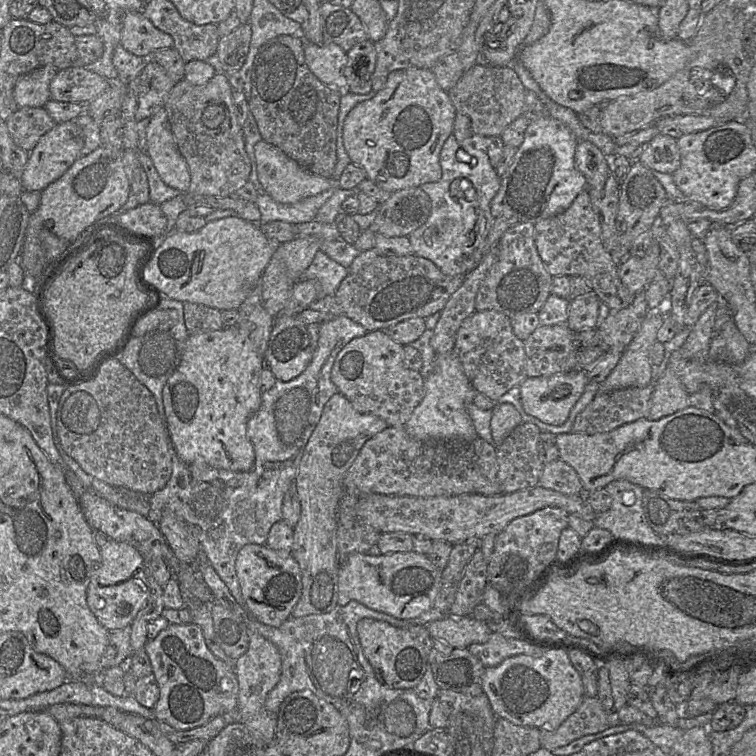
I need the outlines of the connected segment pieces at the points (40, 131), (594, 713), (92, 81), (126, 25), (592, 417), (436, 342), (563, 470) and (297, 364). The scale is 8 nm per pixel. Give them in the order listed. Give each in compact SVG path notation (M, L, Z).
M45 107L19 108L5 122L14 143L29 153L40 138L56 125Z
M585 696L578 709L557 729L539 729L540 745L541 748L551 751L585 735L605 731L607 728L609 728L607 716L598 697Z
M80 66L59 70L50 83L52 100L88 105L109 87L107 79Z
M126 12L122 20L120 45L128 52L146 58L153 52L173 48L171 35L156 28L141 12Z
M647 385L597 393L576 416L571 432L607 433L640 418L648 418L652 392L652 386Z
M497 247L487 251L481 262L466 276L440 312L430 344L436 354L453 351L458 329L463 321L476 312L475 302L481 283L497 259Z
M560 458L544 466L538 485L567 495L582 493L577 472Z
M279 314L275 317L264 361L277 380L293 380L311 362L314 349L307 326L296 316Z

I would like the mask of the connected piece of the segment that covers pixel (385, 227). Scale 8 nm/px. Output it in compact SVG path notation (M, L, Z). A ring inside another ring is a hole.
M420 187L398 190L380 203L373 230L387 237L409 236L426 222L430 212L430 197Z

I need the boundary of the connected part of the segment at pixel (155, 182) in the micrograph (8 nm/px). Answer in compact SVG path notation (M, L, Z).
M145 118L136 123L139 130L140 141L140 151L137 147L137 156L147 175L150 201L157 205L161 205L163 202L182 194L182 192L164 183L164 181L160 178L150 156L146 153L146 128L148 123L149 118Z

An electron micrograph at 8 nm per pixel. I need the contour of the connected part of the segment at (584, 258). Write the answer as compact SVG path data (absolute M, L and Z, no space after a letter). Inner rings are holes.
M587 189L580 192L572 204L560 214L535 223L535 245L538 254L552 276L581 276L590 285L603 305L604 311L621 310L628 307L634 295L619 277L619 263L603 245L601 225Z

